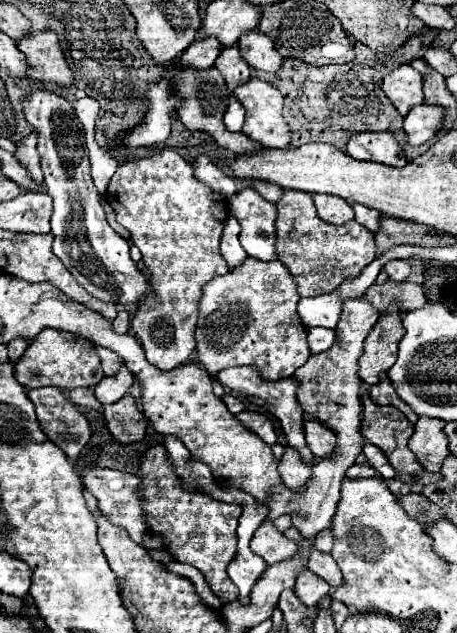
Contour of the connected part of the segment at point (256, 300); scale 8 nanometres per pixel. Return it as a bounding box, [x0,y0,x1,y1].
[195,258,311,398]

